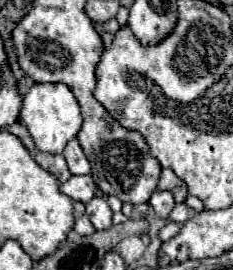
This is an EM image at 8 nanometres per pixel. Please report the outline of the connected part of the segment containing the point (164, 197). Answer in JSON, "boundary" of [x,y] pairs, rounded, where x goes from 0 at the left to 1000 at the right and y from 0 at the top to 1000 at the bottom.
{"boundary":[[[657,711],[657,726],[639,733],[639,763],[657,770],[665,800],[682,800],[682,807],[708,815],[725,800],[734,770],[751,763],[742,719],[734,711]]]}

